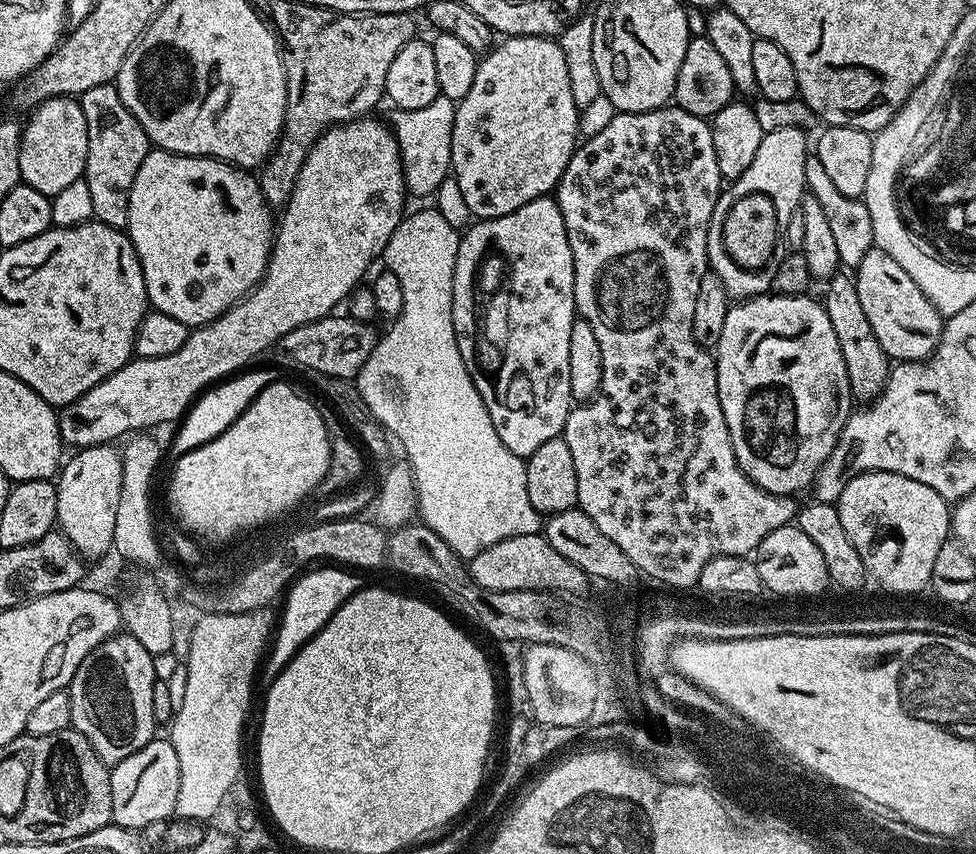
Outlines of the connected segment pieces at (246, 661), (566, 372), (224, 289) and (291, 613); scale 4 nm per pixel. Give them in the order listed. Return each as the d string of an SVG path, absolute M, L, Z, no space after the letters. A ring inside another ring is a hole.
M259 612L240 614L201 615L200 621L192 628L188 636L188 677L182 706L174 711L170 721L170 739L178 754L180 785L175 815L182 819L199 820L205 816L209 805L218 802L225 788L236 774L237 763L242 759L240 753L240 735L244 732L244 719L248 716L248 707L252 704L252 679L256 676L256 667L261 667L262 657L270 636L264 633L264 615Z
M544 195L537 198L537 200L527 202L527 204L520 209L514 210L513 213L506 214L505 217L494 217L492 220L481 219L479 222L473 224L473 228L470 229L468 233L465 231L463 235L461 235L460 245L458 246L458 258L456 259L456 265L454 266L454 290L452 291L454 334L458 338L458 350L462 350L462 362L466 362L466 370L470 370L470 374L474 378L474 386L478 386L478 394L482 394L482 402L486 402L486 410L490 414L490 422L494 422L494 430L498 430L498 438L502 438L506 450L510 450L514 454L527 458L534 454L534 450L538 450L538 446L542 446L542 442L550 442L550 438L554 438L563 433L564 423L566 422L568 413L571 412L574 407L572 391L570 390L570 326L574 326L574 322L578 319L578 313L576 311L576 299L574 298L574 258L572 257L570 242L568 241L568 235L566 234L566 222L562 222L562 210L556 204L555 199L553 199L551 195ZM498 260L504 260L504 268L498 269L494 274L482 275L480 278L480 289L474 294L474 274L478 268L478 264L480 263L482 267L486 268Z
M149 151L148 156L142 162L142 166L138 166L138 174L134 174L134 186L130 190L130 218L126 229L140 259L149 305L155 311L170 314L170 318L178 318L178 322L189 326L209 324L210 321L217 320L223 312L228 311L239 300L244 299L264 277L274 239L274 216L272 220L272 212L273 209L264 203L259 179L251 171L237 168L236 165L228 164L225 160L212 160L209 156L177 156L175 152Z
M316 566L305 571L287 589L286 595L283 597L283 600L285 599L284 613L280 616L280 625L276 628L276 636L274 632L274 639L271 641L270 651L266 656L269 677L277 676L296 657L300 647L310 638L314 638L314 634L318 634L318 630L322 630L322 626L326 626L326 622L330 622L333 614L354 593L360 591L362 581L356 576L359 575L355 571L344 566Z

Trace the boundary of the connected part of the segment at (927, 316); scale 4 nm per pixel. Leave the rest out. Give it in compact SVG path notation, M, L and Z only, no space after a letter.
M873 246L854 270L854 279L862 310L870 321L870 330L874 330L874 338L878 338L889 358L896 362L927 360L936 351L944 332L945 317L932 305L930 298L918 290L918 282L914 282L890 254Z

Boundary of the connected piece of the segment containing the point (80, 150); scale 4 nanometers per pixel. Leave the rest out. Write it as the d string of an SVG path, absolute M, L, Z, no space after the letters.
M56 96L35 107L20 137L19 172L23 183L46 197L54 197L84 175L89 154L86 118L77 99Z

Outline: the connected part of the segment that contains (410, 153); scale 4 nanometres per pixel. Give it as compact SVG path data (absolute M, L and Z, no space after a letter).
M439 95L434 98L434 102L430 102L430 106L422 106L422 110L393 111L390 127L392 133L396 135L396 142L400 151L400 161L404 171L404 186L411 195L413 192L416 196L428 196L431 192L439 190L440 183L444 179L449 179L452 172L451 131L454 130L456 107L457 101Z

